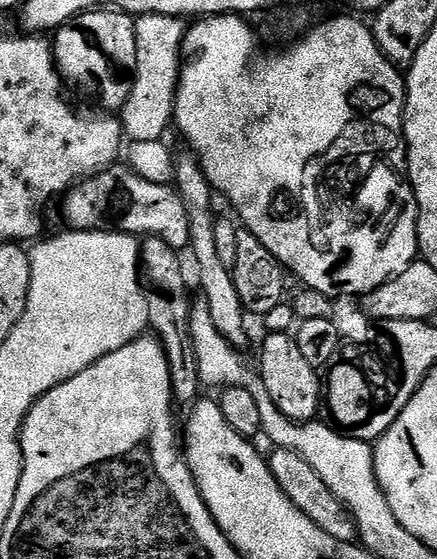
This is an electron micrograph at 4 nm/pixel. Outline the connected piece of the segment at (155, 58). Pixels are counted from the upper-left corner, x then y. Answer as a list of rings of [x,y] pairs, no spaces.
[[[142,16],[136,20],[136,49],[138,50],[136,77],[132,83],[130,98],[118,116],[123,133],[129,141],[154,142],[165,139],[164,131],[173,123],[176,110],[176,88],[180,84],[185,31],[185,21],[178,16]]]

